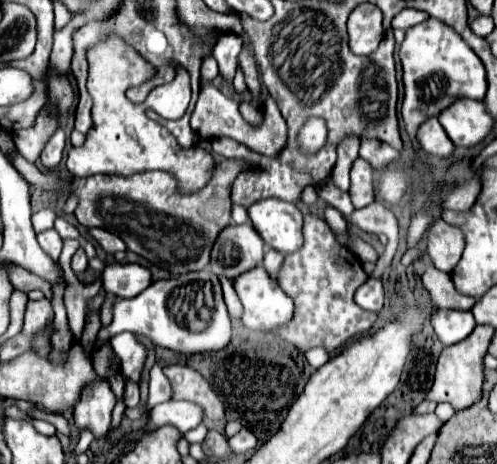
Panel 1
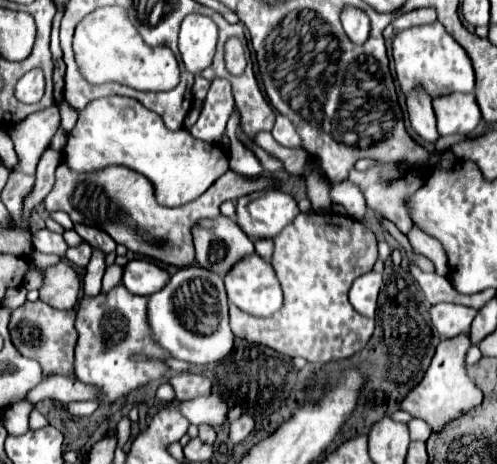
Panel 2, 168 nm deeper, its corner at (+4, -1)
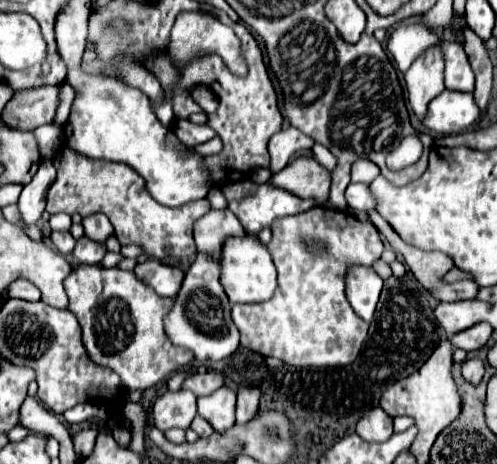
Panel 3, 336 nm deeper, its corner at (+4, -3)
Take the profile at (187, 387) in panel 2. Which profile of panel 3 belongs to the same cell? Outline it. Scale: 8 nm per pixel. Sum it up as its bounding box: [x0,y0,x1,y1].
[183,372,223,396]

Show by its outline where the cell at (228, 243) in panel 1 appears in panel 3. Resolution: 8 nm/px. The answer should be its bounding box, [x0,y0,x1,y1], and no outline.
[195,208,245,258]

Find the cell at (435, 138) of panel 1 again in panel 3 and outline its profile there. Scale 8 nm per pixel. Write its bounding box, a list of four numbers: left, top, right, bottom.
[405,46,443,120]

